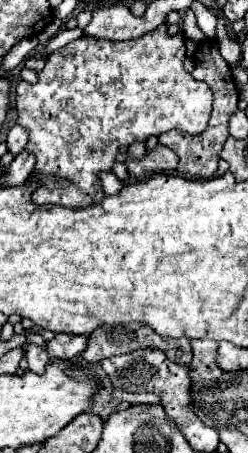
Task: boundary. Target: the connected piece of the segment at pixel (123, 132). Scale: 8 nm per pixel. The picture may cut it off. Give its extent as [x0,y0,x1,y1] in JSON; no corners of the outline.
[17,25,213,209]

